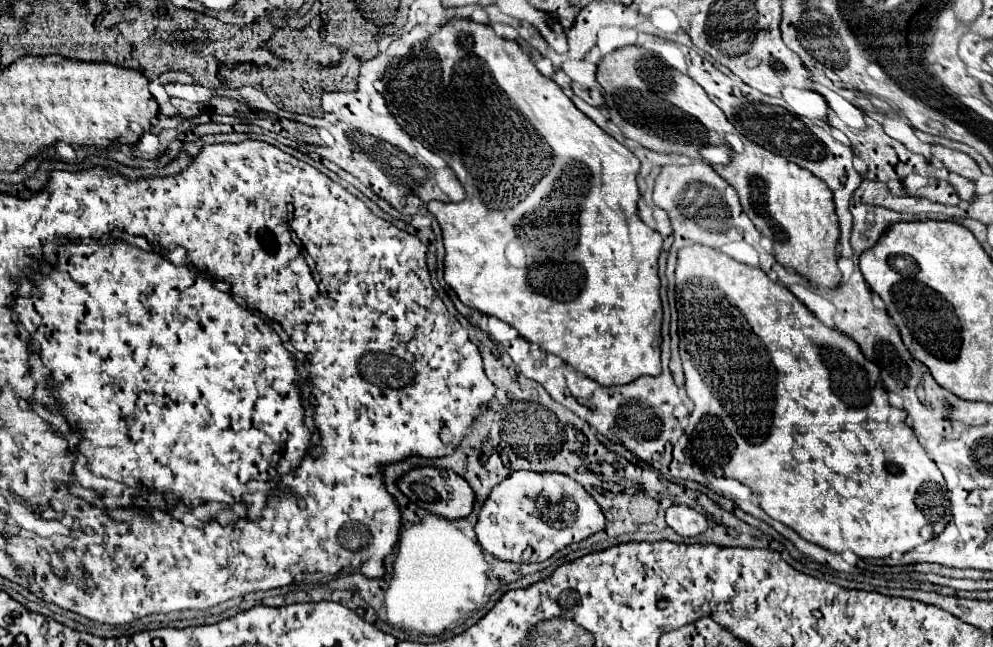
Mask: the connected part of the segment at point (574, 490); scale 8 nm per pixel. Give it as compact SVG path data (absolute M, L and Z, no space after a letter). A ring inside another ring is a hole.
M518 470L516 476L508 476L506 480L502 480L502 484L492 488L492 492L488 494L488 498L478 514L474 532L478 536L480 546L500 560L544 562L552 554L562 550L564 546L568 546L572 542L582 542L588 536L600 532L604 528L604 522L606 522L606 518L604 518L600 506L596 504L596 500L584 490L584 486L576 484L576 480L572 480L570 476L556 474L556 472L538 474L538 472Z

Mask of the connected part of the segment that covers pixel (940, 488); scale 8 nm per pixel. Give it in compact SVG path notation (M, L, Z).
M694 244L678 252L676 308L680 312L678 334L680 334L680 358L686 374L686 390L694 402L694 410L690 412L686 428L688 436L686 456L690 456L690 460L694 460L704 472L726 478L732 478L734 474L734 480L746 484L748 488L752 488L752 492L756 490L760 508L770 518L786 524L788 528L798 532L804 540L836 554L842 554L846 550L854 552L860 558L886 558L892 552L906 554L918 544L932 540L948 526L948 522L952 520L952 512L942 472L928 458L928 454L916 440L912 428L904 422L906 412L902 408L890 406L888 392L882 386L878 366L872 364L862 354L860 346L852 338L824 326L786 286L772 282L762 270L740 264L734 258L702 244Z

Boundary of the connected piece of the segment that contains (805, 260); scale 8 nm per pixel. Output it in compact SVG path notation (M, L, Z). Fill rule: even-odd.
M750 140L744 142L744 154L736 154L728 166L714 168L738 192L740 204L756 228L772 240L774 256L782 266L794 268L818 288L836 288L840 284L842 274L836 266L838 216L832 192L820 178Z

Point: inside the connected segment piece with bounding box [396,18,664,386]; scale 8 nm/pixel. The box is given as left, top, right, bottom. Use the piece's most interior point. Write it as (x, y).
(590, 294)

